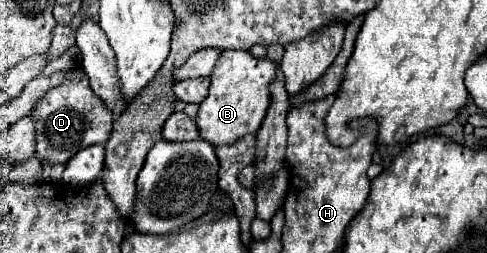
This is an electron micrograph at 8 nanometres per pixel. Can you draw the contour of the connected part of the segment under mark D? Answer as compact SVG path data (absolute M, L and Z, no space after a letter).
M81 67L71 69L71 75L63 85L47 91L33 113L37 127L35 155L47 159L49 163L67 163L79 149L103 145L113 129L113 113L99 101L99 97L95 97Z

